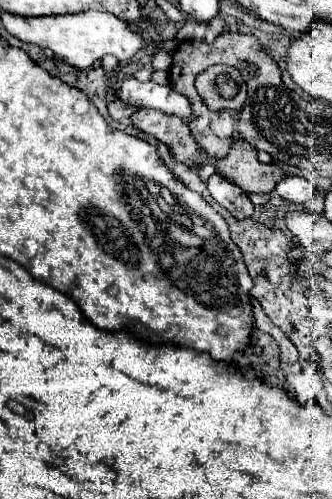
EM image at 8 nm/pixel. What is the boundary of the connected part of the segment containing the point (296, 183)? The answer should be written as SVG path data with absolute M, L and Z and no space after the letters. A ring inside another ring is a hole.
M287 176L275 186L275 194L293 204L303 204L313 196L313 186L301 176Z

